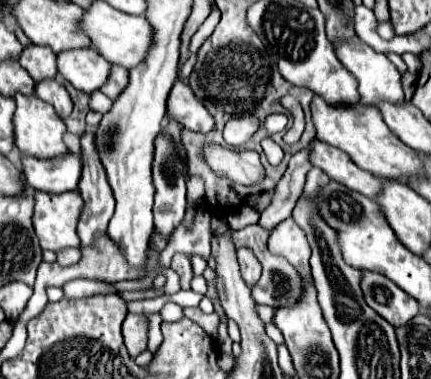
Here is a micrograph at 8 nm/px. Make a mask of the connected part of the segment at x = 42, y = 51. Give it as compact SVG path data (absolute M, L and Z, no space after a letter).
M28 45L20 55L20 65L28 71L28 75L40 83L46 79L56 79L56 55L50 51L50 47L40 45Z

